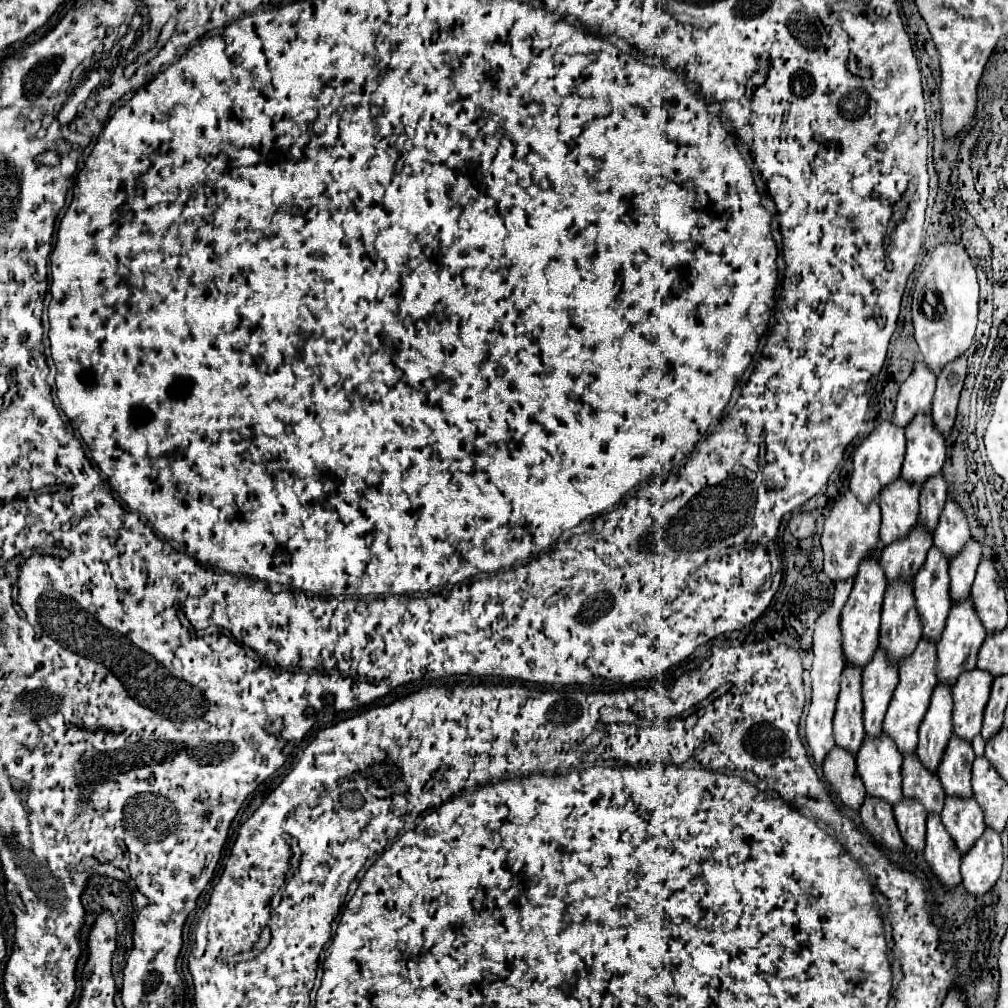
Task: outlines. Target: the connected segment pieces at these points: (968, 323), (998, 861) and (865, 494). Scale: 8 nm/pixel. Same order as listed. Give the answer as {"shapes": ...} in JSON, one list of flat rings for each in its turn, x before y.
{"shapes":[[[940,244,932,250,928,266,916,278,912,290,914,338,924,362,940,372,944,364,964,354,974,338,978,316,976,264,958,244]],[[986,828,976,840,974,848,962,856,962,880,966,890,976,896,988,892,1002,872,1002,862,1004,854,1000,834,992,832,992,828]],[[882,420,878,426,870,432,868,438,860,442,860,446,854,452,854,470,850,478,850,490,858,496,860,502,868,504,880,496,880,490,898,478,898,472,902,470,902,460,906,452,906,438,904,428,898,428,892,420]]]}

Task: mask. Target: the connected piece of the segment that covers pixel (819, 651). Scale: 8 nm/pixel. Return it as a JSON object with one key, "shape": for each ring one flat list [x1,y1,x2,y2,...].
{"shape":[[838,580,834,582,834,598,824,610,816,624,814,624,814,634,812,634,812,650,814,650,814,664,810,668,810,678,812,678,812,702,808,708,808,718,806,718,806,740,812,748,812,756,816,764,822,764,824,756,832,750,834,738,832,738,832,718,834,718,834,708,836,708,836,698,840,692,840,674,844,670,844,656,842,656,842,630,840,630,840,612,848,600,848,594,852,590,850,580]]}

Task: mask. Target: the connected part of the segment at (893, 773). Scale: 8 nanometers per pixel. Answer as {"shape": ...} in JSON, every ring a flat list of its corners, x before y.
{"shape":[[882,732,878,740,864,736,862,748,856,754,858,774,870,796,882,796,894,804,902,798,902,754,894,748,894,740]]}

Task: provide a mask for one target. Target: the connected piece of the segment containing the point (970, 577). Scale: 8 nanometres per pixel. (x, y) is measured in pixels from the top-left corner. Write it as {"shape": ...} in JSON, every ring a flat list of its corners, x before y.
{"shape":[[970,538,968,544,964,544,962,552,958,552,958,556,952,558,952,562,950,562,950,578,952,578,950,596,952,596,952,600,962,600,970,594,980,558,982,558,982,546,974,538]]}

